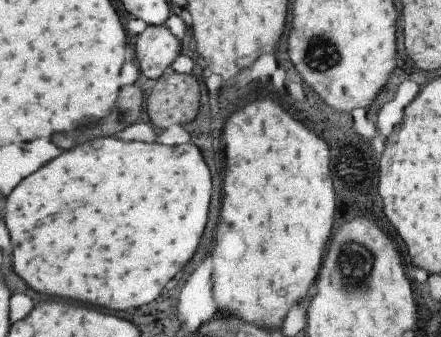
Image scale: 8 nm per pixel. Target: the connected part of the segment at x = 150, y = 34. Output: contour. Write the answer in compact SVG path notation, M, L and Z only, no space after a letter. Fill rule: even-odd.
M149 26L138 36L136 61L146 78L158 81L165 76L180 52L180 40L166 26Z

